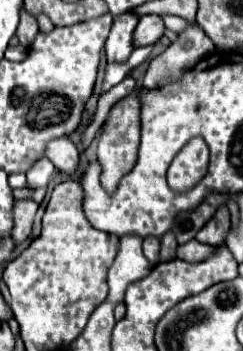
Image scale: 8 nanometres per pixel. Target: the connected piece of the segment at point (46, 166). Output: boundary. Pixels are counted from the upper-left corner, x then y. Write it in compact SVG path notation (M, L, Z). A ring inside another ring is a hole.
M40 159L40 161L26 173L28 185L30 185L30 187L46 187L48 181L50 181L50 177L52 177L52 173L54 173L54 165L52 165L48 159Z

